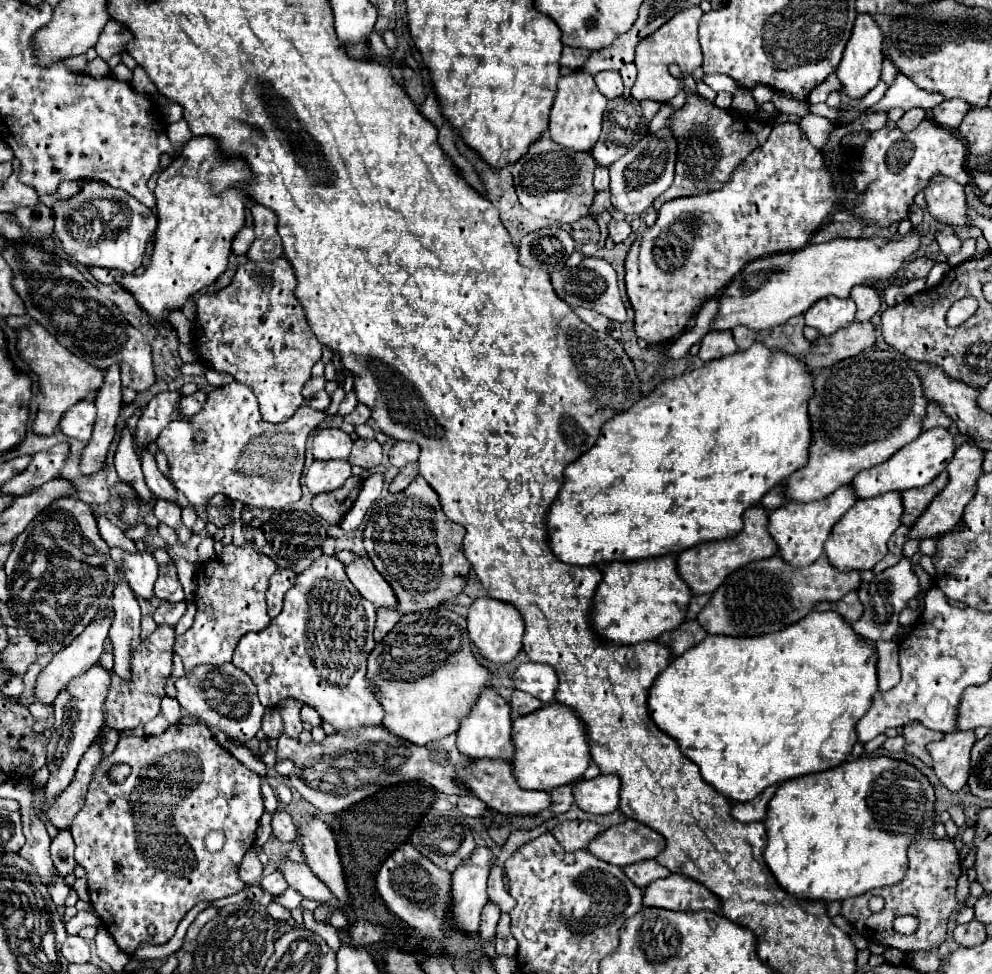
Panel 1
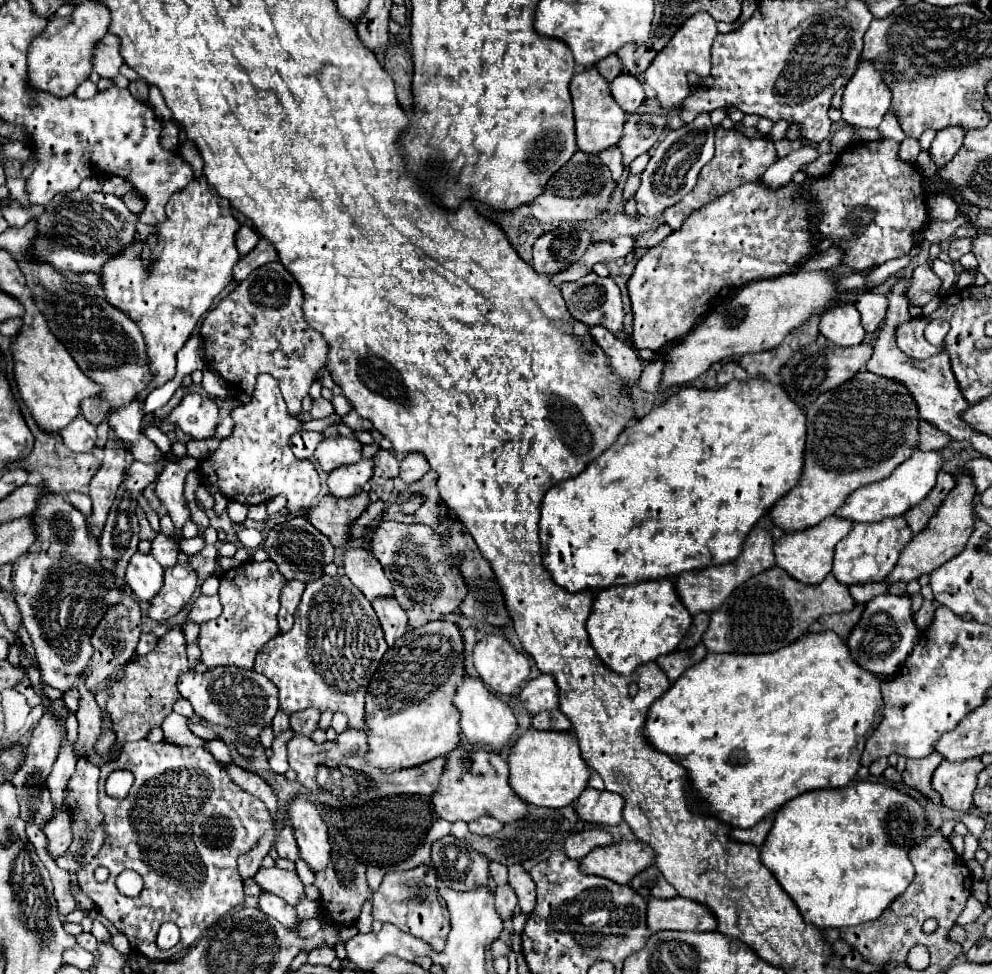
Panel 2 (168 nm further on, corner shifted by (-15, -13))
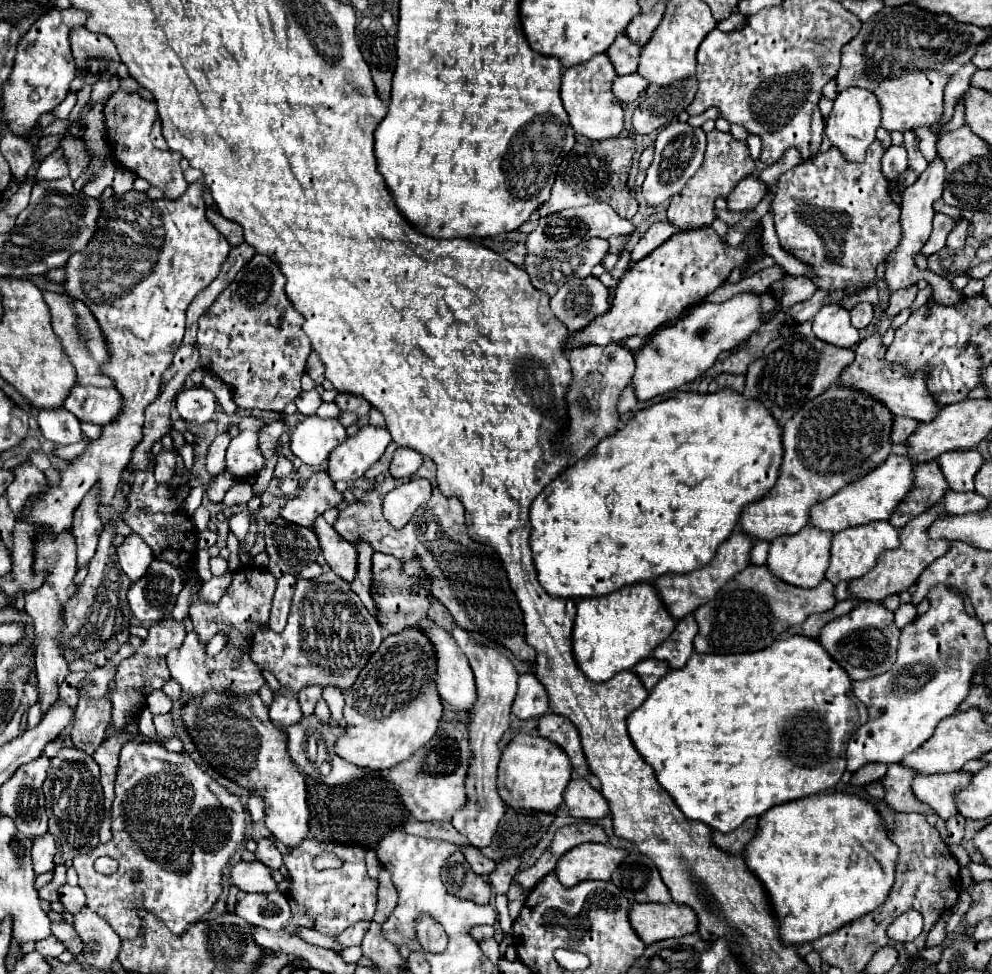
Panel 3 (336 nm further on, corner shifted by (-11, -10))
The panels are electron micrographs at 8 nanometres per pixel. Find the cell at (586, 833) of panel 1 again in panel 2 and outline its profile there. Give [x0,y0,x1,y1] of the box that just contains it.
[565,830,613,860]

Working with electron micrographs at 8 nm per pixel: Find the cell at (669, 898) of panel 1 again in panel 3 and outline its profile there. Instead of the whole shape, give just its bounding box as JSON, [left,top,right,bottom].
[629,903,695,945]

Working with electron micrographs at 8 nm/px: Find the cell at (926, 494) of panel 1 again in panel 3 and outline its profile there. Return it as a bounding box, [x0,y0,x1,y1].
[889,461,947,529]

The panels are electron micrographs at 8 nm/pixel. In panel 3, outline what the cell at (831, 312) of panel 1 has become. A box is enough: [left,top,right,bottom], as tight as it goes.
[813,305,859,347]

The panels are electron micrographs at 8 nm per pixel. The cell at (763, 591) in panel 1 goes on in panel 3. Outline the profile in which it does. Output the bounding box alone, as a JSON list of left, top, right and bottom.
[693,565,833,653]

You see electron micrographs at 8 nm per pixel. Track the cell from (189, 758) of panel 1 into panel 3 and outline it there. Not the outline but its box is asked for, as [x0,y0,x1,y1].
[73,741,247,939]

